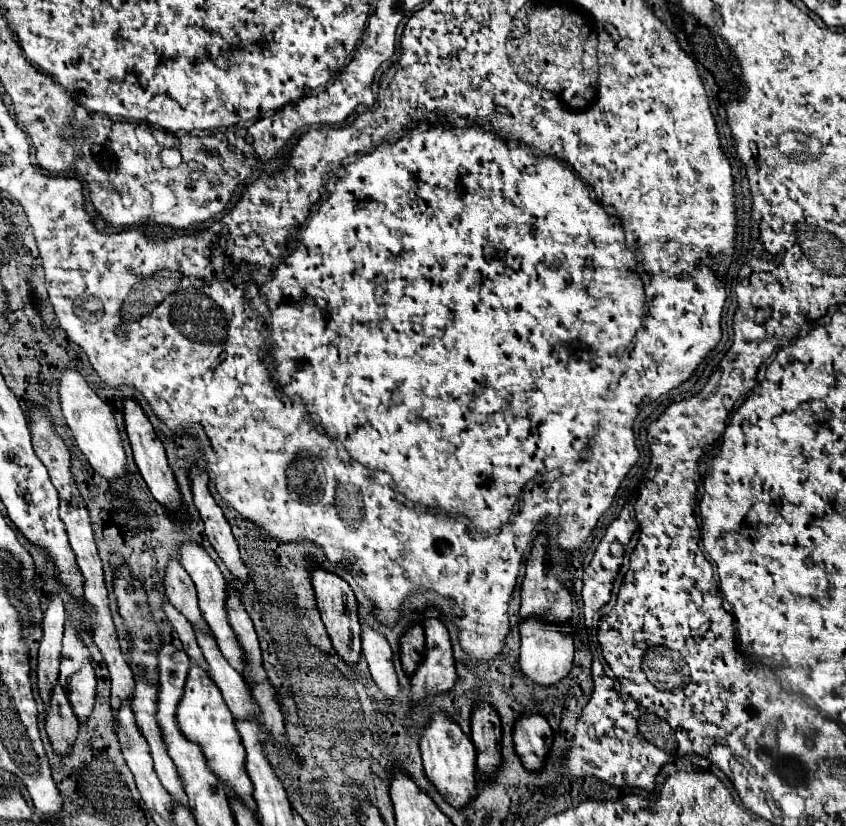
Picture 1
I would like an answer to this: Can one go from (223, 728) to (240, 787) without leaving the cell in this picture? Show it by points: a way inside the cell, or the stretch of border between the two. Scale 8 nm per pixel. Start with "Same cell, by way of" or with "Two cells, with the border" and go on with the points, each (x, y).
Same cell, by way of (221, 749)

